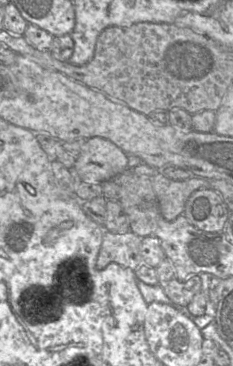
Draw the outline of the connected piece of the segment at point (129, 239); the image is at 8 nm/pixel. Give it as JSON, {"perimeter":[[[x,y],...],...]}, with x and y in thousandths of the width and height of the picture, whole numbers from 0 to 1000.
{"perimeter":[[[451,631],[416,705],[416,735],[442,735],[472,719],[502,719],[579,740],[609,724],[605,658],[601,645],[558,631],[528,639]]]}

